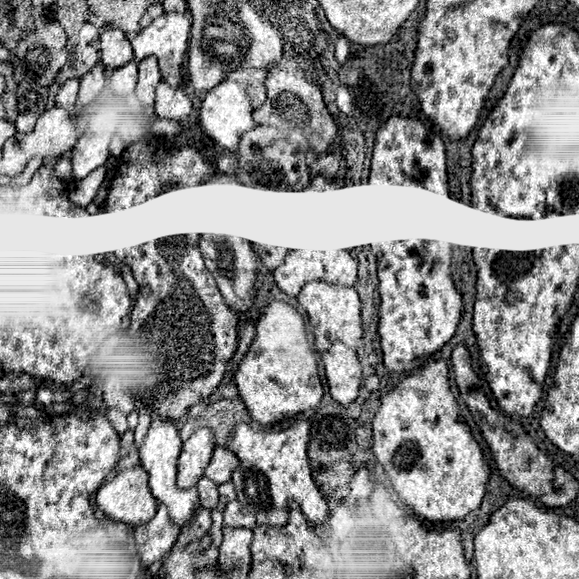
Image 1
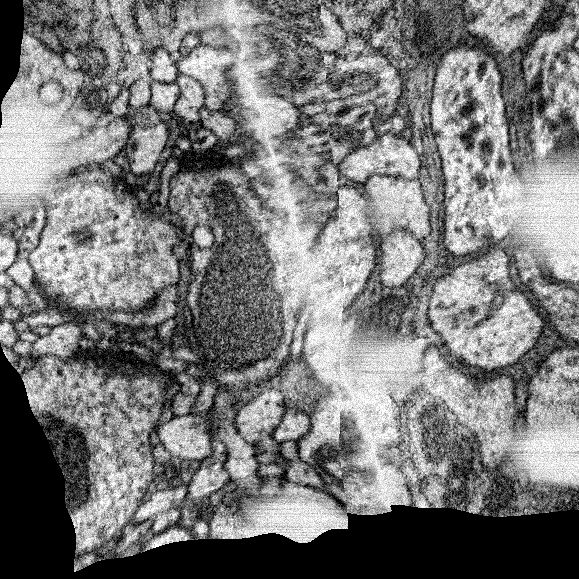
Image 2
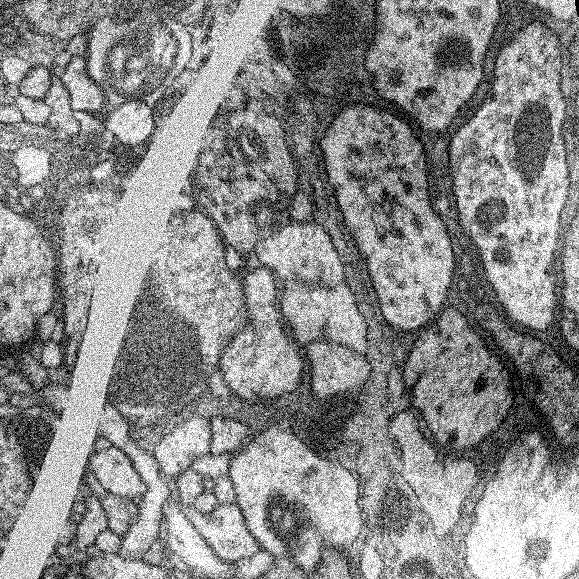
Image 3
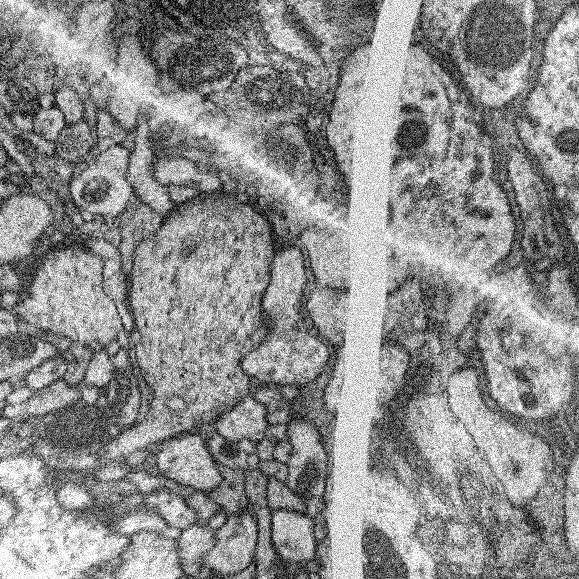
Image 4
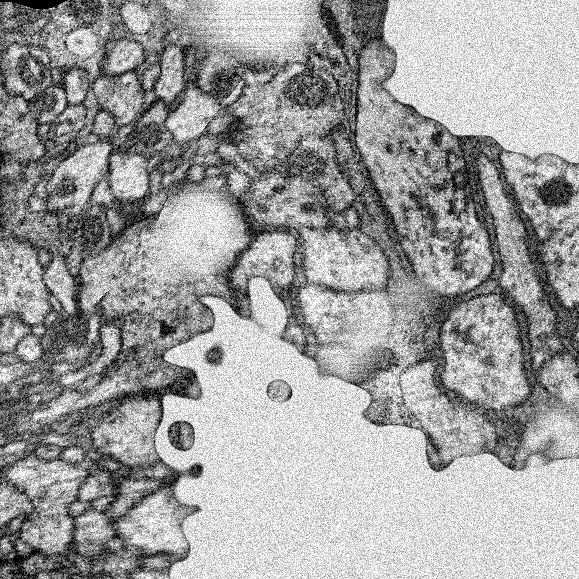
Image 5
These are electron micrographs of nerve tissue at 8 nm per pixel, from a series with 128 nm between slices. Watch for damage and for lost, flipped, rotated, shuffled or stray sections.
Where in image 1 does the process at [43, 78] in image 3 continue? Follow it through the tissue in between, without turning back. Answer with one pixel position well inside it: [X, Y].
[115, 53]

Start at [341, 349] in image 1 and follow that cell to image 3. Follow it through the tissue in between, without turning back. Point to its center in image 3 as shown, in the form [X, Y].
[339, 370]

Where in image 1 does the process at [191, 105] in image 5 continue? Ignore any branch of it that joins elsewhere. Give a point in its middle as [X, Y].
[225, 113]

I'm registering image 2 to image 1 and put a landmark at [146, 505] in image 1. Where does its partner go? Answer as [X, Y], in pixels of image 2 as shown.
[204, 447]

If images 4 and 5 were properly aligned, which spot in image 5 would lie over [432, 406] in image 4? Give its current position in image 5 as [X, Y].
[379, 397]

